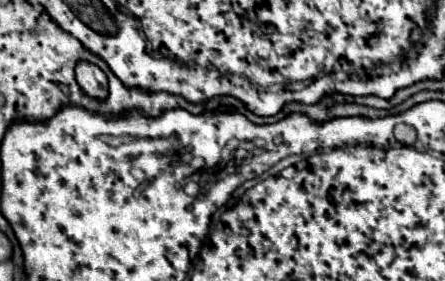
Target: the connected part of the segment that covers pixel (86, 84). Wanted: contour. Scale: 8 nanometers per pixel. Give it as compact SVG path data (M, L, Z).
M79 61L75 65L75 79L87 95L97 97L97 99L107 97L107 77L97 65L89 61Z

